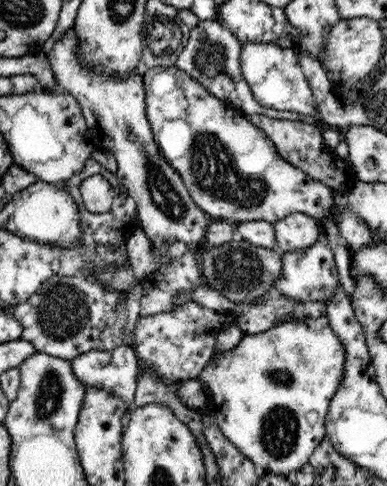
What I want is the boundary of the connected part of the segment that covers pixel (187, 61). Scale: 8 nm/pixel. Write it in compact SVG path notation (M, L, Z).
M219 19L199 20L197 26L189 27L189 39L176 60L176 68L201 84L209 93L240 110L245 116L259 114L271 119L299 121L299 114L263 107L257 103L241 71L241 42Z

